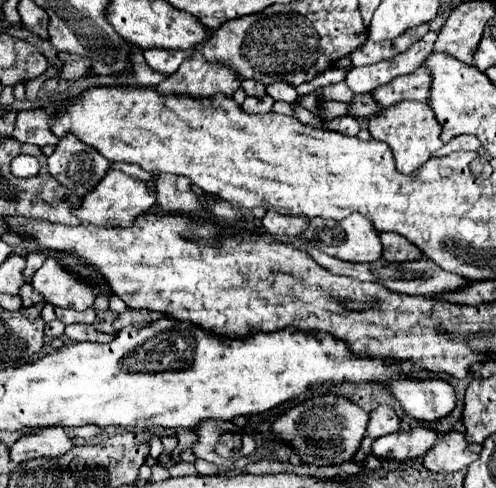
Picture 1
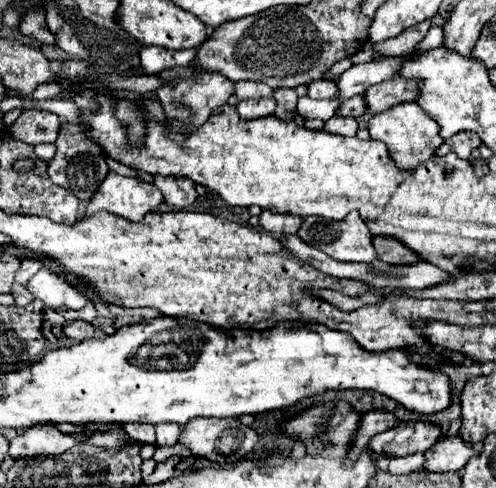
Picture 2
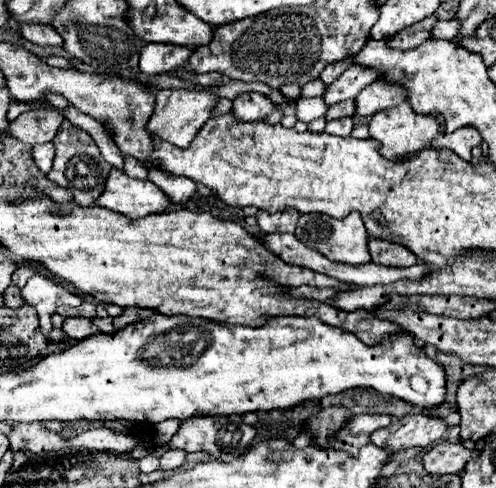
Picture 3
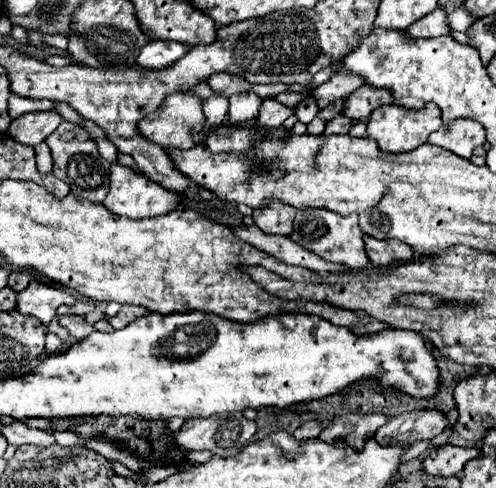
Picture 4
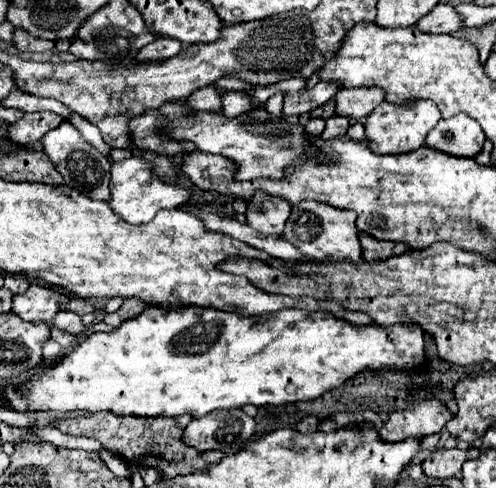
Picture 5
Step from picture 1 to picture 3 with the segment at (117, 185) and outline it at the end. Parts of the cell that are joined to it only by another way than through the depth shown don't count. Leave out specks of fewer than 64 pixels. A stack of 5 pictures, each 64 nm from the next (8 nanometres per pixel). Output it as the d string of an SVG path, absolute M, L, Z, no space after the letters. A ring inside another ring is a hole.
M112 168L104 192L94 204L138 220L148 214L164 212L170 206L170 200L150 180L130 178L122 170Z

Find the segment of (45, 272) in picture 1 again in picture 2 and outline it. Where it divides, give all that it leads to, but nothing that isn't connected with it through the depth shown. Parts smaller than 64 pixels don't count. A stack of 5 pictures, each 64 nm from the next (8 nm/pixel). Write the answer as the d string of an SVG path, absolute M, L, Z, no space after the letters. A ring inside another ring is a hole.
M42 266L28 282L28 290L34 294L34 298L40 298L44 302L44 308L72 308L80 310L84 308L90 298L82 294L76 286L72 286L66 278L52 272L50 268Z

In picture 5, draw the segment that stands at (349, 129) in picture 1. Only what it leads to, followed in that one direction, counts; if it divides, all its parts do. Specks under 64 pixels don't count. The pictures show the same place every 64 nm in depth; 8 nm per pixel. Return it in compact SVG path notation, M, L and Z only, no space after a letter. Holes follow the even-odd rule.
M332 116L326 120L326 130L320 134L324 140L332 140L336 136L344 136L350 126L350 120L344 116Z

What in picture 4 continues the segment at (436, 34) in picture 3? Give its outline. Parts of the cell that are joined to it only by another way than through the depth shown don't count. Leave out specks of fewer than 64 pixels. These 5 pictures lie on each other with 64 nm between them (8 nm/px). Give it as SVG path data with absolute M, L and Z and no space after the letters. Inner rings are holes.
M458 8L452 14L448 14L448 28L450 32L466 32L474 24L474 16L466 12L466 8Z

